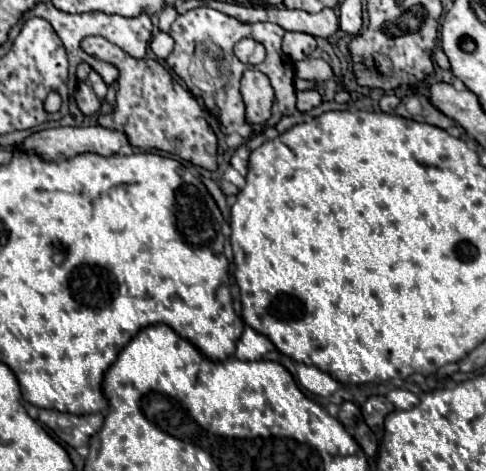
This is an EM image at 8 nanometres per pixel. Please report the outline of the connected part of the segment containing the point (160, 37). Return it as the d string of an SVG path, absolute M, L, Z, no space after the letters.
M155 31L151 39L151 51L163 61L171 53L171 49L173 49L173 39L163 31Z

